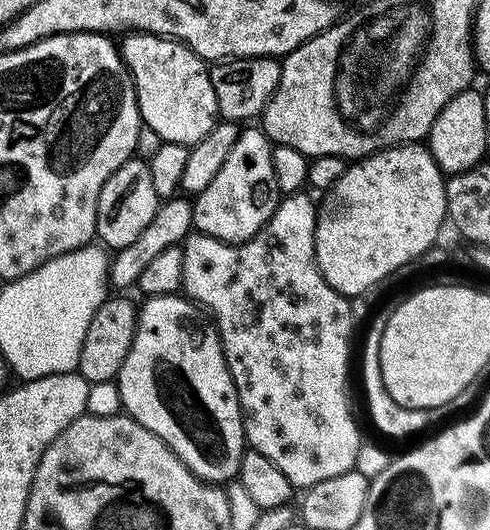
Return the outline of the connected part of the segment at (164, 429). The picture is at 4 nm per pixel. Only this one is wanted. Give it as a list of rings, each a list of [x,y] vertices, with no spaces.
[[[179,293],[145,297],[143,301],[136,312],[136,331],[130,352],[114,379],[122,396],[122,407],[127,417],[161,438],[194,476],[203,482],[227,484],[239,475],[246,439],[244,411],[240,408],[240,397],[226,364],[216,324],[191,298]]]

